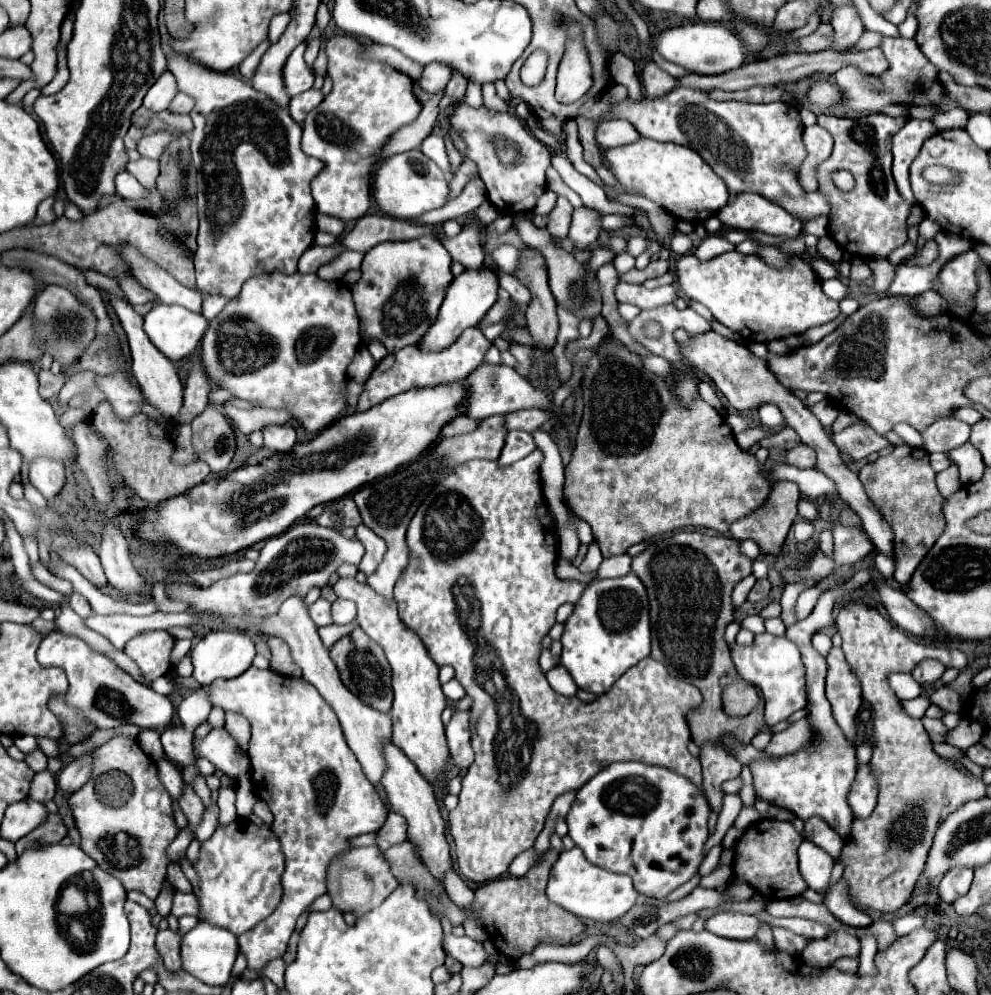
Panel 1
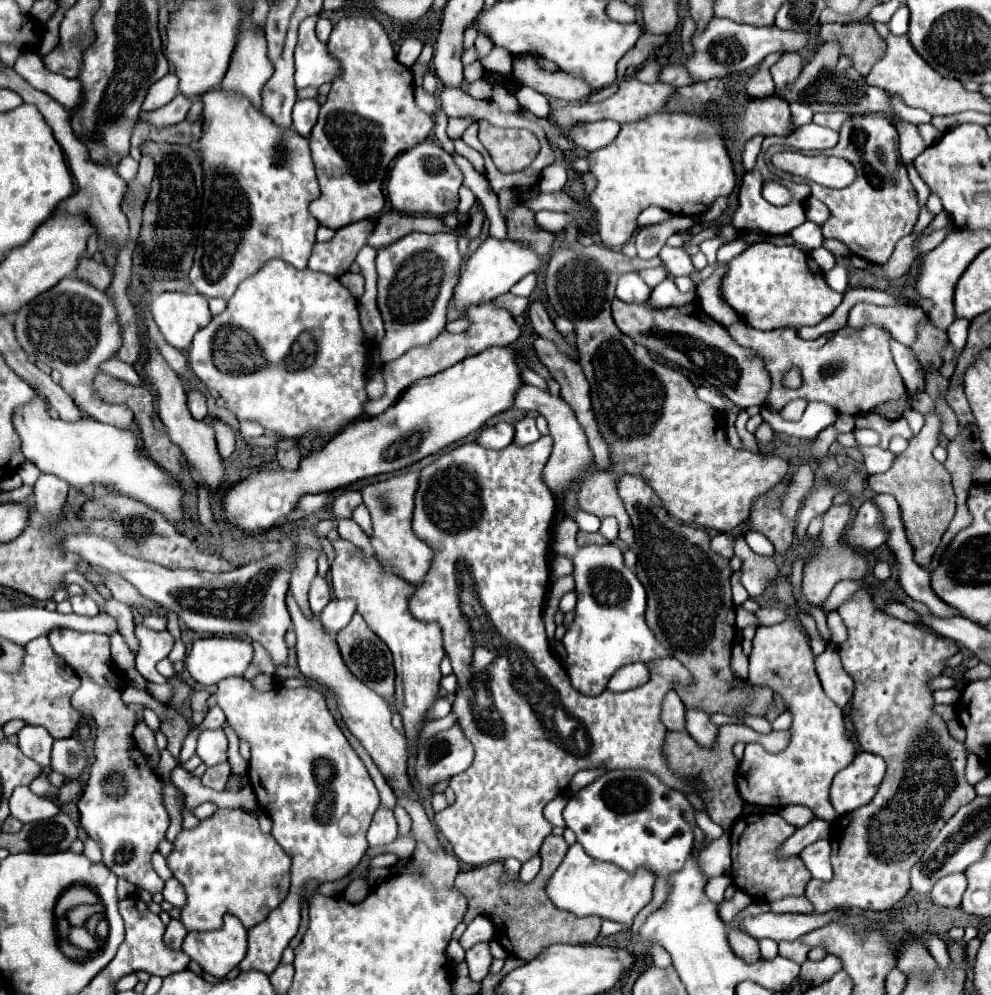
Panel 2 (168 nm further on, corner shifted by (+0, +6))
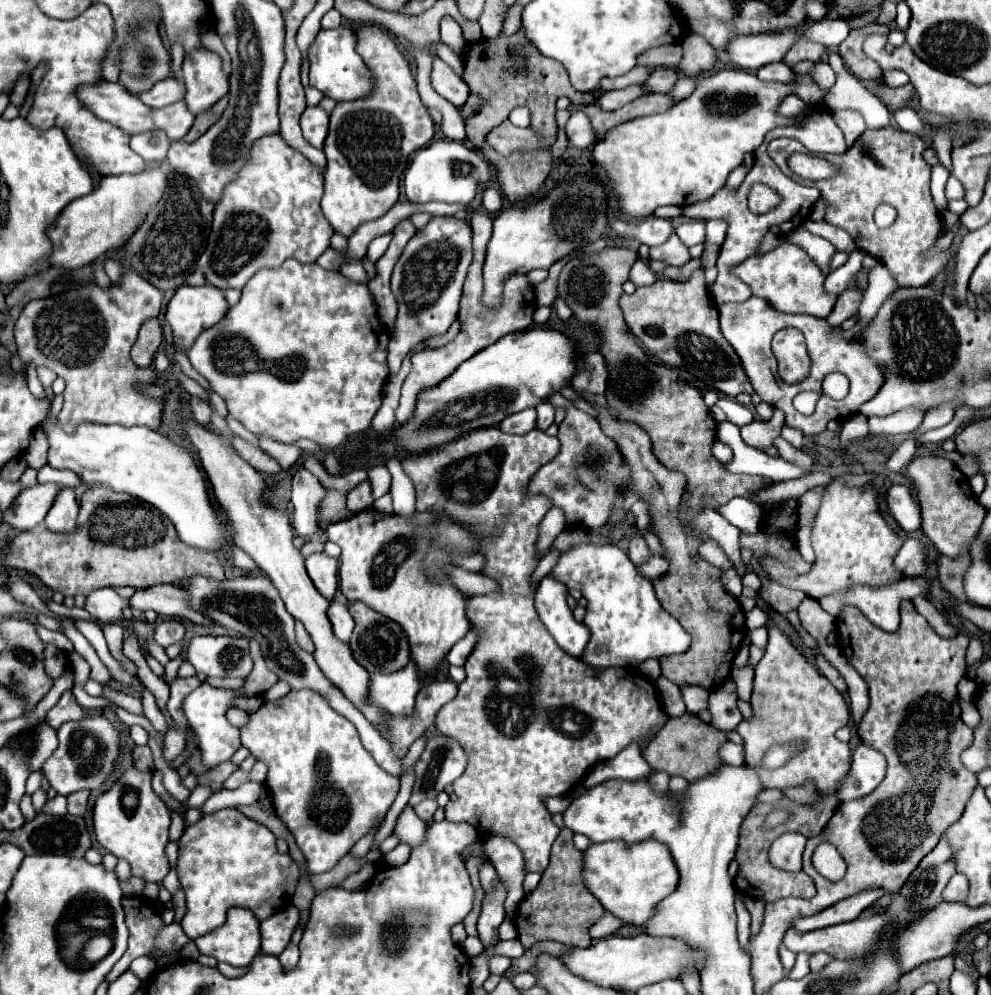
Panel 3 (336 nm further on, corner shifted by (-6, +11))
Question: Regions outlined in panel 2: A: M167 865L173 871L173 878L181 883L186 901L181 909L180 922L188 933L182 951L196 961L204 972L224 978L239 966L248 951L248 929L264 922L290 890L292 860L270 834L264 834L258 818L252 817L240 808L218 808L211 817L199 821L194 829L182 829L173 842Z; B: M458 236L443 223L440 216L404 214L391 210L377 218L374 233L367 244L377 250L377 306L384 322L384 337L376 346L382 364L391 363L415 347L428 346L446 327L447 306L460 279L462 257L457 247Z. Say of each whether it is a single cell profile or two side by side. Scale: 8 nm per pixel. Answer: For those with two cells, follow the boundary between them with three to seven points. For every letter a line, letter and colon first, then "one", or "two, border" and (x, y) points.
A: two, border (247, 930), (234, 915), (227, 913), (223, 917), (222, 924), (212, 931), (188, 932)
B: two, border (452, 231), (431, 233), (421, 231), (409, 232), (395, 242), (377, 250)

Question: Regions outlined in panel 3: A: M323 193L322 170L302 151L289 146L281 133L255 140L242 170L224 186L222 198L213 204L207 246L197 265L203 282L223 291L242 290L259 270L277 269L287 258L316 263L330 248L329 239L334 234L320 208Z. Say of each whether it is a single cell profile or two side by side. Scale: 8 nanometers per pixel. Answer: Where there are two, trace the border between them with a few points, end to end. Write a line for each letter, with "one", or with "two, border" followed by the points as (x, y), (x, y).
A: one

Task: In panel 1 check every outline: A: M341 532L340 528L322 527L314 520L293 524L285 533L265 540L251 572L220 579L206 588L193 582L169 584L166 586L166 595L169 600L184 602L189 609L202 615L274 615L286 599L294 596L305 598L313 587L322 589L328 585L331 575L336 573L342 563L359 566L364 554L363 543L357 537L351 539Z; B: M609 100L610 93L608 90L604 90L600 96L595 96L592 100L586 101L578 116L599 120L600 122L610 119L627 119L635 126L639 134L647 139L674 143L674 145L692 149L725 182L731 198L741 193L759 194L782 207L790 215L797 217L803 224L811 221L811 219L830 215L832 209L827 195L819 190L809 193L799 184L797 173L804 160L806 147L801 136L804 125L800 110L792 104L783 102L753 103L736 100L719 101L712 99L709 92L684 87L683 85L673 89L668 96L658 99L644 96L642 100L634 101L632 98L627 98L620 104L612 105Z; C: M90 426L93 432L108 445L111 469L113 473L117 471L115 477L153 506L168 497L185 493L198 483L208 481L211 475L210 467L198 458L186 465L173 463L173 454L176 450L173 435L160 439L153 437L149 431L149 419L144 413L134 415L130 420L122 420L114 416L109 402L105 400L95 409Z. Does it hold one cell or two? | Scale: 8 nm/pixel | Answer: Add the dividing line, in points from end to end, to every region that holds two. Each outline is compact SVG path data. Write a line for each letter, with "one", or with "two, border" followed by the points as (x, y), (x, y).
A: one
B: one
C: one

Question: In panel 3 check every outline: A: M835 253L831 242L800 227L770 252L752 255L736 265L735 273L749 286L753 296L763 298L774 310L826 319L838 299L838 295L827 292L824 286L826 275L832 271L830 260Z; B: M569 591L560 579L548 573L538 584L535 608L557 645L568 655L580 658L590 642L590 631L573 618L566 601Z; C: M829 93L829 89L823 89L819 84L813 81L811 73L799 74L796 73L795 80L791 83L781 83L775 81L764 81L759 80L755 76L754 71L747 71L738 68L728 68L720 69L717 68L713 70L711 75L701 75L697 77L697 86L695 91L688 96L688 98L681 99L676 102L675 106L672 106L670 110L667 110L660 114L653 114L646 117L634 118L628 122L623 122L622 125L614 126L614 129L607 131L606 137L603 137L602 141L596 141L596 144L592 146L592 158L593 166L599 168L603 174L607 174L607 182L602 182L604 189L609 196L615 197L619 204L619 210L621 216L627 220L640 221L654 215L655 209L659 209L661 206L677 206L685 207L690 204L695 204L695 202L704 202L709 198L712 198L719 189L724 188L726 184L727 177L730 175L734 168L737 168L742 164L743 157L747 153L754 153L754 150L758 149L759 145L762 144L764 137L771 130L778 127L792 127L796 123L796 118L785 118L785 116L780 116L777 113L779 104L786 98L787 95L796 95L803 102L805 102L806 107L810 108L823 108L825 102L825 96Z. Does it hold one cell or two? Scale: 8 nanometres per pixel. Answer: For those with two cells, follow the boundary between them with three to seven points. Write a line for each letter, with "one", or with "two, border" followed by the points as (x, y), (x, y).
A: two, border (786, 240), (798, 245), (826, 274)
B: one
C: one

